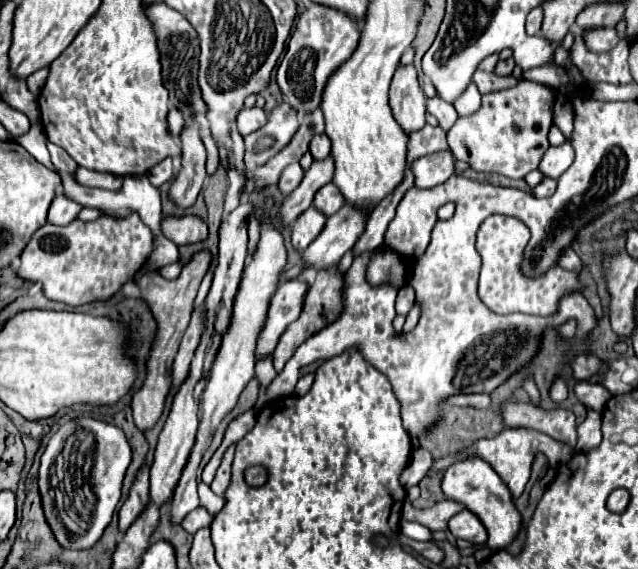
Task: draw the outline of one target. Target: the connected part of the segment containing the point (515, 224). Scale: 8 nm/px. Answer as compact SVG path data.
M505 215L489 217L477 233L477 251L483 257L483 267L481 267L481 277L479 277L479 299L493 313L507 315L507 313L519 311L525 315L549 317L557 313L559 301L565 295L583 291L579 275L559 265L553 265L549 271L537 277L525 277L521 273L521 263L523 263L523 249L529 243L529 237L531 233L527 225L523 225L515 217L505 217Z

